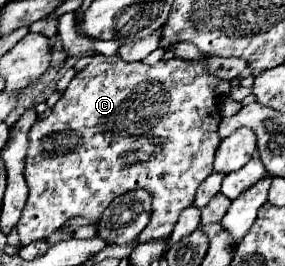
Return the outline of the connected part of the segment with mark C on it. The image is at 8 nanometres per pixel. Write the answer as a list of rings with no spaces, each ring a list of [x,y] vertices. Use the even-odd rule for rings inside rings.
[[[97,54],[89,66],[75,74],[53,112],[47,118],[37,120],[29,130],[29,152],[25,158],[29,198],[17,224],[21,246],[47,238],[73,216],[83,216],[93,222],[113,198],[137,188],[151,194],[153,206],[153,218],[139,234],[137,242],[167,238],[173,232],[181,210],[193,204],[197,186],[213,170],[213,156],[221,144],[217,132],[221,124],[217,96],[219,82],[221,78],[207,72],[205,60],[189,62],[171,58],[145,66],[143,62],[125,62],[119,56],[107,58]]]

